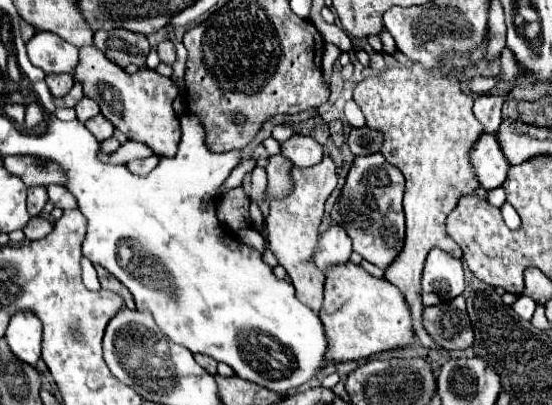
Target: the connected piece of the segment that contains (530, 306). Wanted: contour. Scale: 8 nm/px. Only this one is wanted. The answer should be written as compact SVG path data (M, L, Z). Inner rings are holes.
M518 296L511 307L520 318L530 321L536 310L536 302L530 296Z

